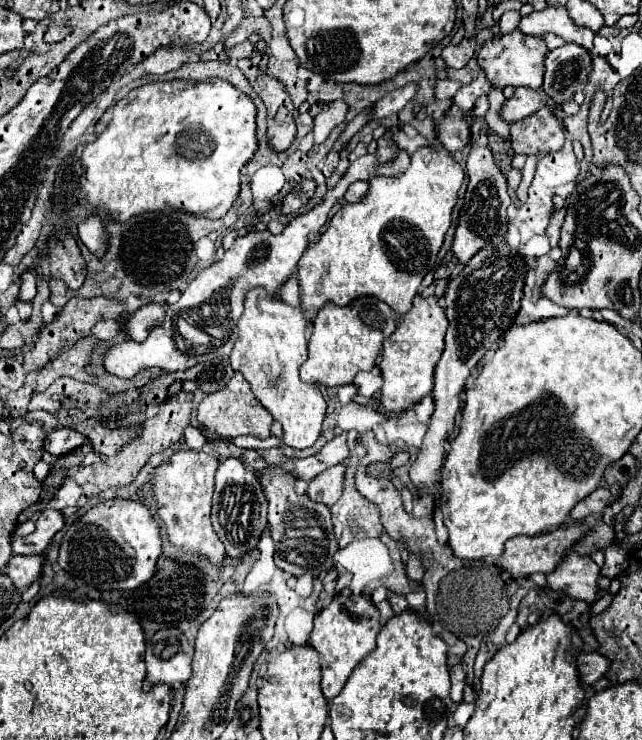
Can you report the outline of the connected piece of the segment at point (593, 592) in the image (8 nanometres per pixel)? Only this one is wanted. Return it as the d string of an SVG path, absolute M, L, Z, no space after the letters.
M567 555L561 565L547 575L547 583L553 591L563 591L571 599L595 603L599 601L599 567L591 557Z

